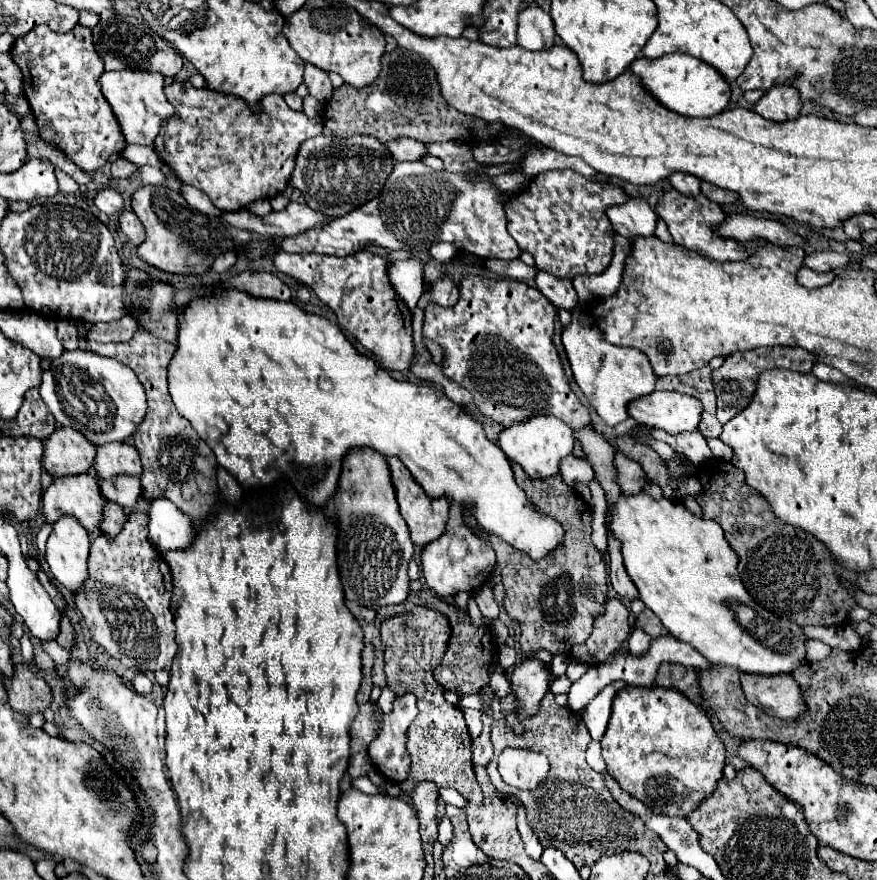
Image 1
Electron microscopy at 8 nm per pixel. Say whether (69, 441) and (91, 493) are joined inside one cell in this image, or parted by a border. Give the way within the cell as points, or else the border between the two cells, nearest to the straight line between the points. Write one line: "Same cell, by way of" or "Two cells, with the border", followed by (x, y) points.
Two cells, with the border (54, 478), (70, 477), (73, 475), (80, 475), (92, 471)

